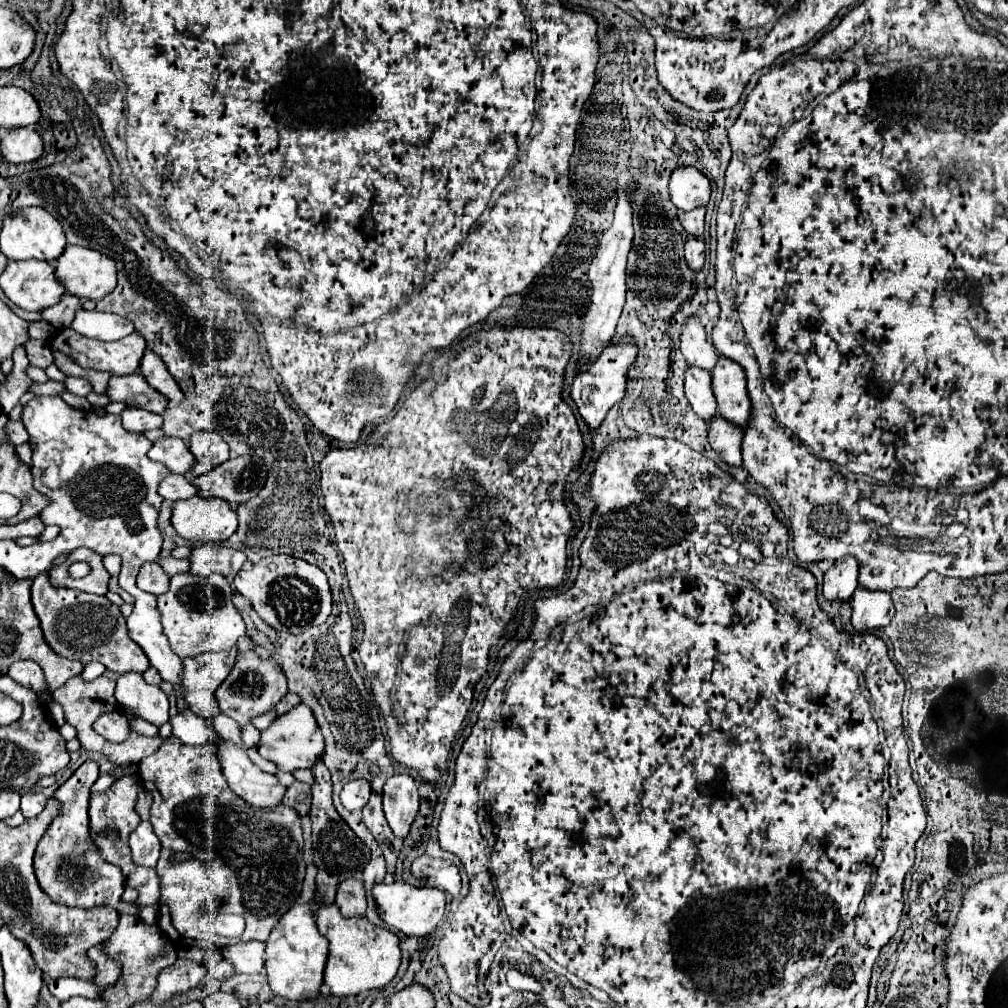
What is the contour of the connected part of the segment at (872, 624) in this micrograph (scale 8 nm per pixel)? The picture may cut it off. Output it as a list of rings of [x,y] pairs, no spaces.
[[[858,591],[852,595],[852,627],[858,633],[876,631],[890,623],[892,599],[886,591]]]

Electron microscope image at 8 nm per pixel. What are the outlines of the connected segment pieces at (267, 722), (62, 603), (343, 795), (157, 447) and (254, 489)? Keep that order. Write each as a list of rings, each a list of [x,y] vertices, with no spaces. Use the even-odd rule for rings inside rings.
[[[272,709],[272,711],[268,711],[268,713],[264,713],[264,715],[260,715],[258,719],[254,719],[252,721],[252,725],[256,727],[256,729],[260,729],[260,731],[264,731],[264,729],[268,729],[272,723],[274,723],[274,719],[276,719],[278,715],[276,715],[276,711]]]
[[[46,575],[36,577],[30,591],[32,591],[34,611],[44,631],[44,639],[58,655],[68,659],[78,659],[82,663],[98,661],[106,665],[106,669],[120,674],[128,671],[144,673],[150,667],[144,651],[140,651],[140,647],[128,637],[126,619],[122,617],[120,609],[112,605],[106,597],[74,591],[74,589],[52,587]],[[92,637],[96,637],[96,643],[92,643]]]
[[[354,779],[354,781],[348,781],[342,791],[340,791],[340,801],[342,805],[352,811],[352,813],[358,813],[366,803],[368,803],[368,797],[370,797],[370,783],[366,779]]]
[[[162,437],[160,441],[154,441],[148,457],[152,461],[164,463],[172,473],[182,475],[194,465],[194,455],[190,453],[188,445],[178,437]]]
[[[240,455],[228,459],[206,475],[194,477],[190,483],[198,487],[200,497],[218,497],[232,505],[252,499],[266,481],[266,465],[260,457]]]

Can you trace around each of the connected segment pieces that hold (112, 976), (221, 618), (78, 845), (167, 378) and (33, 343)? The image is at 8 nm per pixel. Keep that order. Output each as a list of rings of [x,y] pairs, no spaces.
[[[96,945],[88,951],[88,959],[92,961],[92,965],[96,967],[96,975],[92,979],[92,983],[96,987],[102,987],[102,989],[108,989],[112,987],[118,977],[120,977],[120,965],[114,963],[110,957],[106,957],[102,953],[102,945]]]
[[[180,573],[170,579],[170,589],[158,597],[158,607],[162,613],[164,635],[178,657],[206,651],[226,651],[238,645],[238,639],[246,635],[246,623],[234,607],[232,595],[232,585],[220,573],[212,573],[210,577]]]
[[[88,759],[82,763],[74,775],[58,787],[54,797],[62,801],[62,813],[54,817],[48,825],[48,831],[42,835],[36,853],[34,853],[34,873],[42,891],[54,901],[68,907],[94,907],[94,905],[112,905],[118,913],[136,915],[136,905],[124,903],[120,897],[124,893],[122,871],[106,863],[88,835],[88,799],[90,787],[98,779],[98,763]]]
[[[146,351],[142,361],[140,361],[138,371],[140,371],[140,375],[144,375],[144,379],[150,383],[150,387],[160,391],[168,401],[172,401],[172,403],[182,403],[184,401],[184,395],[182,395],[180,387],[176,385],[176,381],[168,373],[166,365],[162,363],[162,359],[156,353]]]
[[[28,339],[28,343],[26,343],[26,355],[28,355],[28,361],[30,361],[32,365],[42,367],[42,369],[46,369],[46,367],[54,361],[48,341]]]

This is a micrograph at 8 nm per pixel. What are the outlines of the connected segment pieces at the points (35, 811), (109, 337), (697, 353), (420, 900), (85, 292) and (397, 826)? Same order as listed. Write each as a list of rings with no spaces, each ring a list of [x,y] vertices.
[[[30,791],[21,796],[20,810],[24,817],[36,817],[44,811],[46,805],[46,797],[38,791]]]
[[[88,309],[77,311],[70,328],[82,333],[84,337],[92,337],[98,341],[118,341],[134,331],[134,325],[126,317]]]
[[[690,317],[682,323],[682,355],[686,357],[690,367],[700,367],[706,371],[712,371],[712,367],[718,361],[718,353],[712,347],[712,341],[708,339],[704,327],[696,317]]]
[[[392,883],[392,885],[374,885],[372,889],[378,915],[380,919],[396,933],[404,937],[426,937],[430,935],[438,923],[444,919],[444,907],[446,897],[442,891],[436,891],[432,887],[410,887],[408,883]]]
[[[66,245],[62,257],[56,261],[56,279],[60,279],[60,283],[66,287],[68,293],[98,301],[116,287],[116,265],[112,263],[112,259],[94,249]]]
[[[392,775],[382,791],[386,821],[394,835],[406,837],[420,809],[416,783],[410,775]]]

